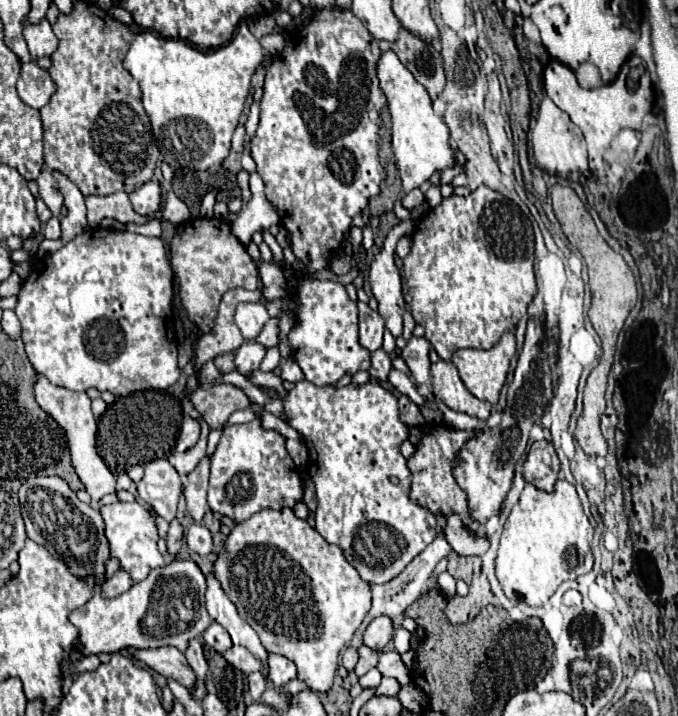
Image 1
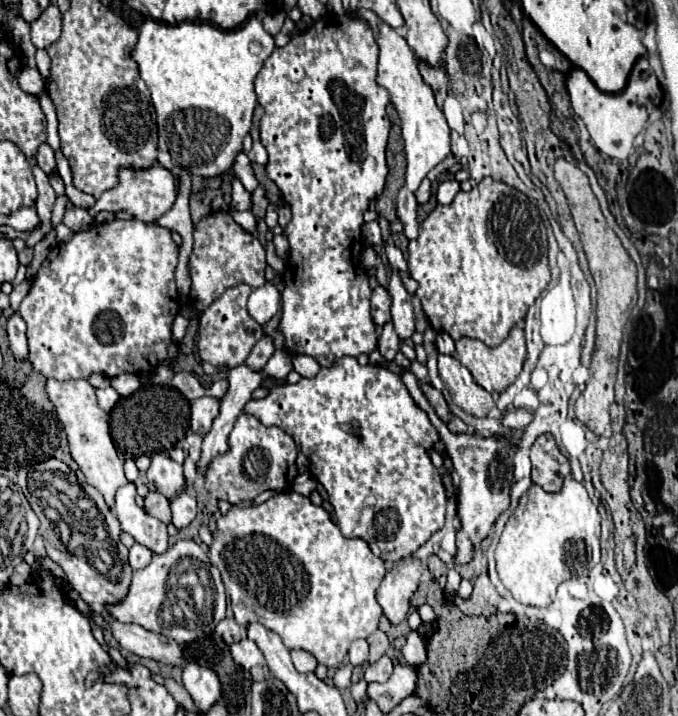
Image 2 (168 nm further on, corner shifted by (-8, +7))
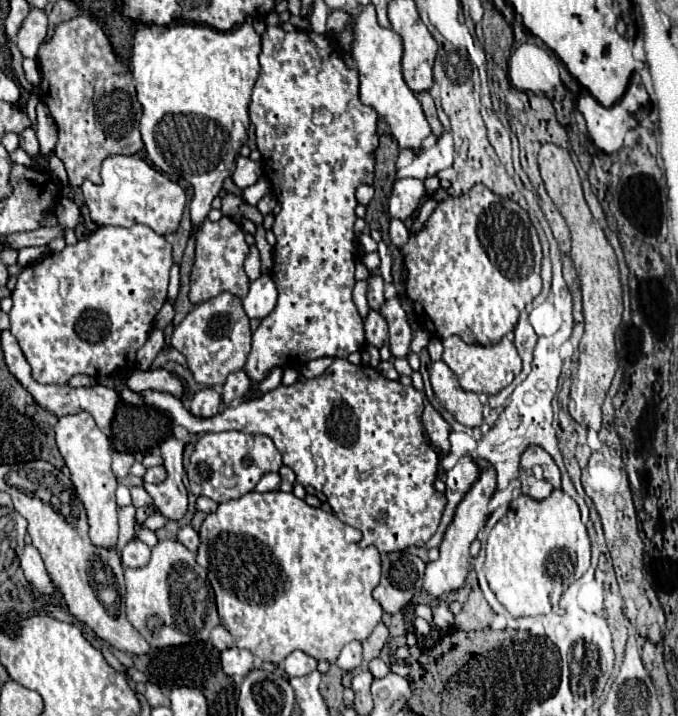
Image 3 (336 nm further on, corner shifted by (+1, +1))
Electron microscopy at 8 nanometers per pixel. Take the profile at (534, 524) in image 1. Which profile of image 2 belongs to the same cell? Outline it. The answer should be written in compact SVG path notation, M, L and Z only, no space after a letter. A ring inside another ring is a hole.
M568 475L560 493L546 493L540 485L530 485L502 531L496 547L496 569L506 589L520 603L546 609L562 581L600 561L598 539L600 513L582 483Z

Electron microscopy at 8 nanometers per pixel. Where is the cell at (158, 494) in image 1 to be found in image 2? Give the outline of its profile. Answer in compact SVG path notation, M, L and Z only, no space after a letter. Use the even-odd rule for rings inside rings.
M156 453L146 473L148 481L168 499L176 499L184 491L184 471L168 453Z

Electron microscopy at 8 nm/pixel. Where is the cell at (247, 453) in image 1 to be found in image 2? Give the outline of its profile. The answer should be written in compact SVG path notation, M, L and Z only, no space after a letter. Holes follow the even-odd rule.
M242 413L230 433L230 439L228 439L228 451L218 455L206 469L206 489L210 491L212 497L220 499L220 501L228 501L232 505L240 503L240 501L252 501L254 497L258 497L262 491L276 491L276 493L284 493L286 489L292 487L294 479L298 477L298 469L296 469L296 455L298 455L298 449L296 449L296 443L294 439L282 431L280 427L264 427L254 415L248 415L248 413Z

